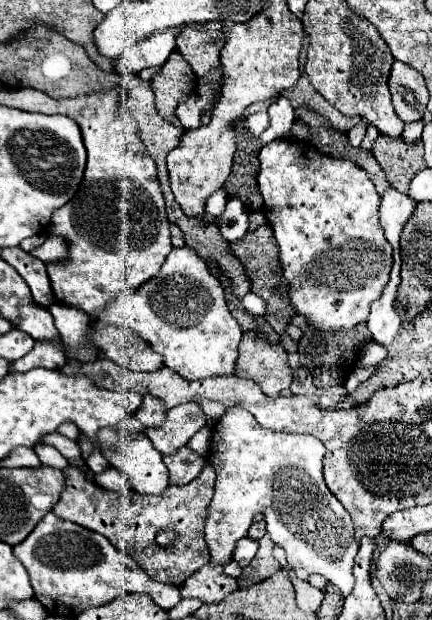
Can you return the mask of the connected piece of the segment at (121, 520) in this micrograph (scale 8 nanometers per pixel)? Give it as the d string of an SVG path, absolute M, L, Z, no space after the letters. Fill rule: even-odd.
M204 464L202 474L186 486L170 486L160 496L130 492L110 492L98 488L77 467L63 471L65 487L52 511L60 518L80 524L92 532L106 536L118 550L138 562L138 566L156 582L182 584L198 568L208 562L204 542L204 520L208 514L210 496L214 492L214 468ZM160 530L174 530L178 536L170 546L160 546L156 534Z

